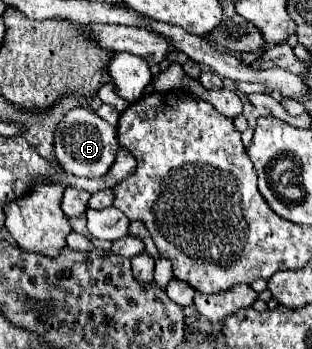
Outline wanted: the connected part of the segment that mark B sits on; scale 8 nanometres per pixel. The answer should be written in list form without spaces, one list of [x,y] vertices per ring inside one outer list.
[[[73,108],[69,110],[63,120],[57,124],[53,132],[55,140],[55,158],[67,174],[85,176],[85,178],[101,178],[115,162],[115,152],[119,148],[117,130],[99,118],[89,108]]]

